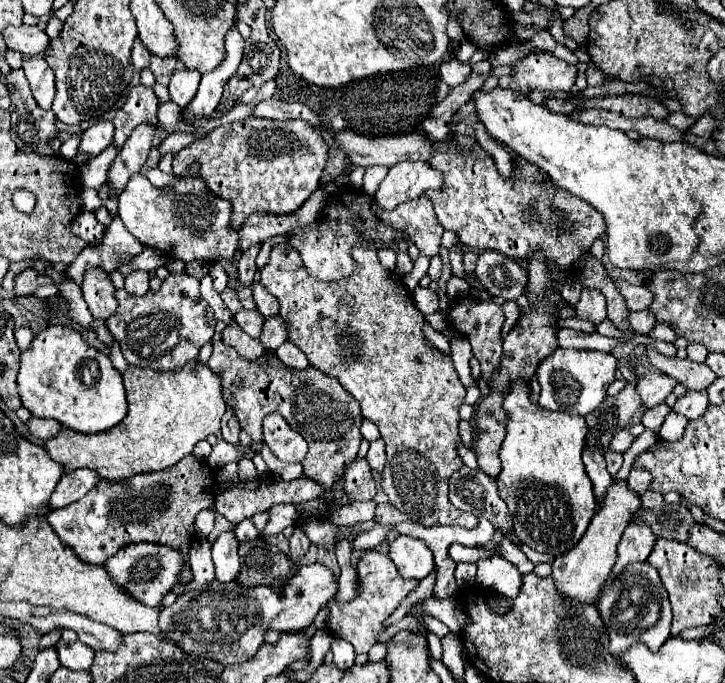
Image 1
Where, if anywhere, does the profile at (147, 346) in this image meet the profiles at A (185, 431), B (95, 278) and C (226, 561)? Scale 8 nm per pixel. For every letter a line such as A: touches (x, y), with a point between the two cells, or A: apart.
A: touches (161, 370)
B: touches (117, 305)
C: apart

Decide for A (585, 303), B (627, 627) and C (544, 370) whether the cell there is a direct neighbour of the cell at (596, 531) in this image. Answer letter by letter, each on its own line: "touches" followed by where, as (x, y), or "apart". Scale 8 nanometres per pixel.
A: apart
B: touches (601, 589)
C: apart

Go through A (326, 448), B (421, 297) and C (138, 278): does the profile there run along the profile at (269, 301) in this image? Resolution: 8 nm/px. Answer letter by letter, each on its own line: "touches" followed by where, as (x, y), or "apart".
A: apart
B: apart
C: apart

